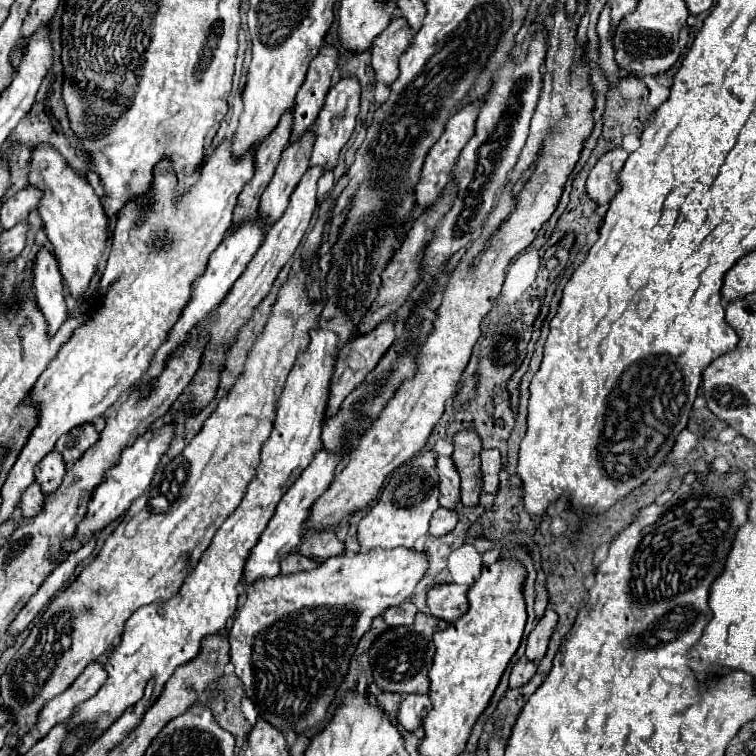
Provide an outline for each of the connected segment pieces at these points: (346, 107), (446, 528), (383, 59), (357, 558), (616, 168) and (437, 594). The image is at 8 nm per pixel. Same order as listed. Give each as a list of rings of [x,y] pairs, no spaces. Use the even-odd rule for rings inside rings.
[[[339,79],[335,83],[335,87],[327,93],[325,105],[323,105],[317,121],[311,127],[311,131],[315,133],[315,143],[313,143],[309,167],[319,165],[319,167],[323,167],[323,171],[331,171],[337,165],[339,151],[349,141],[349,137],[355,129],[355,117],[359,113],[359,91],[361,91],[361,87],[359,87],[357,79]]]
[[[439,507],[435,513],[433,513],[433,519],[431,519],[431,527],[429,527],[429,535],[433,537],[443,537],[447,533],[451,533],[451,529],[455,529],[457,525],[457,511],[449,511],[449,509],[443,509]]]
[[[401,17],[393,19],[389,27],[375,39],[371,49],[371,67],[375,71],[375,81],[387,87],[399,77],[399,57],[411,45],[411,27]]]
[[[371,549],[371,551],[365,551],[365,553],[357,553],[353,557],[349,555],[335,555],[335,557],[329,557],[327,561],[323,561],[321,565],[317,565],[315,569],[311,571],[299,571],[299,573],[293,573],[293,575],[275,575],[275,577],[265,577],[265,579],[259,579],[255,583],[249,585],[247,589],[247,601],[243,603],[243,607],[237,611],[235,615],[235,621],[233,621],[233,627],[229,629],[229,655],[231,655],[231,663],[235,667],[235,675],[241,679],[243,687],[245,687],[245,695],[255,703],[259,715],[269,721],[273,727],[277,729],[285,729],[285,727],[291,727],[295,733],[303,733],[305,729],[319,729],[327,717],[327,709],[333,701],[333,695],[337,691],[337,687],[341,685],[343,681],[343,675],[347,673],[349,669],[349,661],[353,657],[353,651],[355,651],[355,645],[357,641],[369,631],[371,627],[371,621],[381,615],[387,607],[397,607],[403,603],[405,597],[409,597],[415,589],[415,585],[421,581],[421,577],[425,575],[427,571],[427,559],[423,553],[417,553],[413,549]]]
[[[617,147],[617,149],[607,151],[597,161],[597,165],[591,169],[591,173],[587,177],[587,193],[595,203],[599,203],[599,205],[609,203],[615,197],[617,189],[621,187],[619,171],[623,169],[627,157],[629,157],[629,153],[621,147]]]
[[[441,583],[431,587],[427,591],[429,613],[447,623],[457,621],[469,609],[467,589],[469,589],[467,585],[457,585],[457,583]]]

